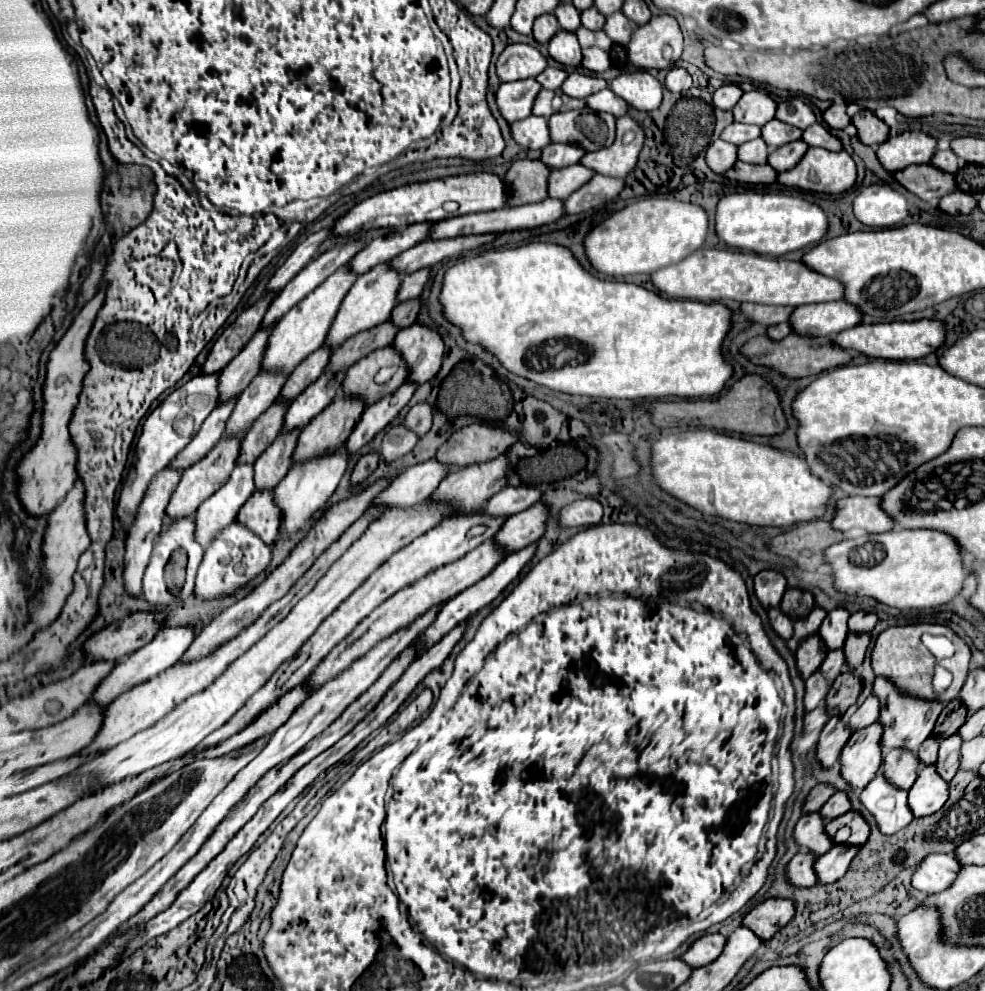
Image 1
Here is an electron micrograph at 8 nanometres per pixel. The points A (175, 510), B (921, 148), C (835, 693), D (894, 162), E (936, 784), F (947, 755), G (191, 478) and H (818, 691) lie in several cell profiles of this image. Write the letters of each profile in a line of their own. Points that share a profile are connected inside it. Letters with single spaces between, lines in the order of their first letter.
A G
B D
C
E
F
H

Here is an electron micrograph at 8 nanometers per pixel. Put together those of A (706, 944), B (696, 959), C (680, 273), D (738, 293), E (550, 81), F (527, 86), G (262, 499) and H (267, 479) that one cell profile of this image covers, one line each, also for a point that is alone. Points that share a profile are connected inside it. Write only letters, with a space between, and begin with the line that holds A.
A B
C D
E
F
G
H

